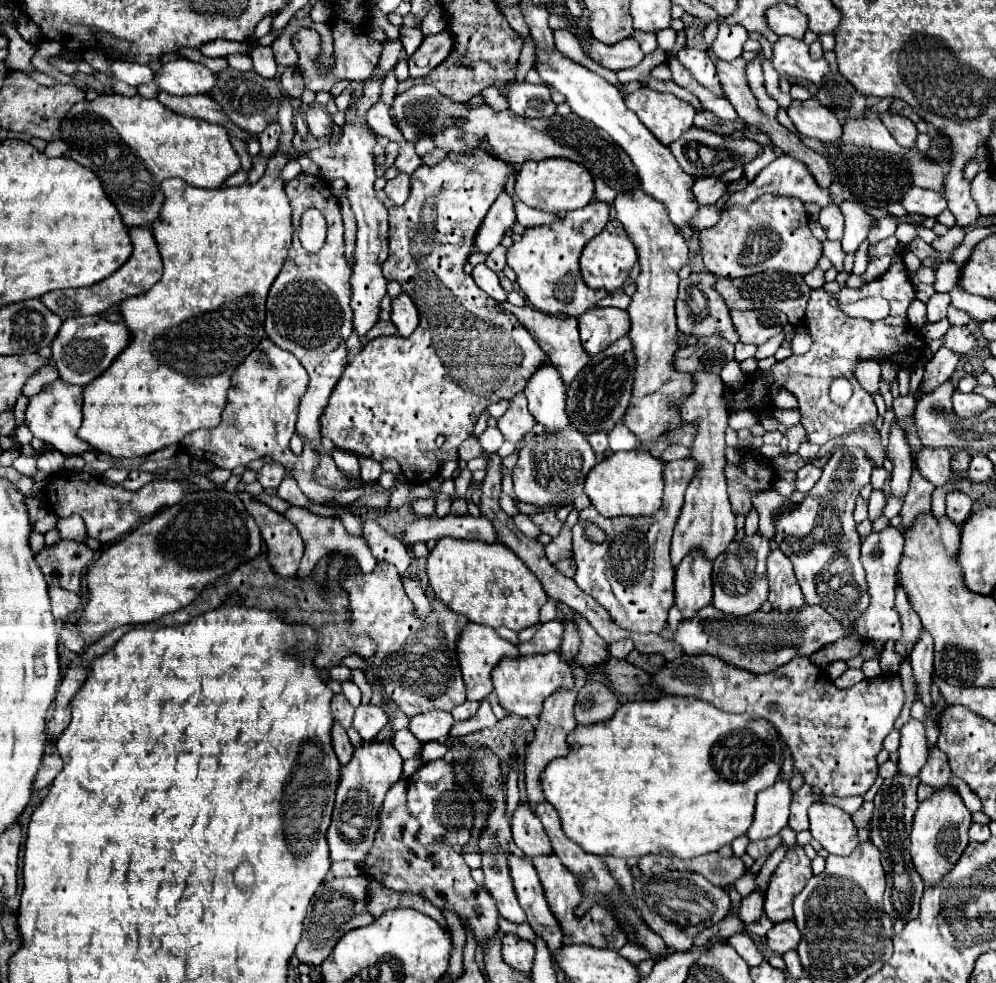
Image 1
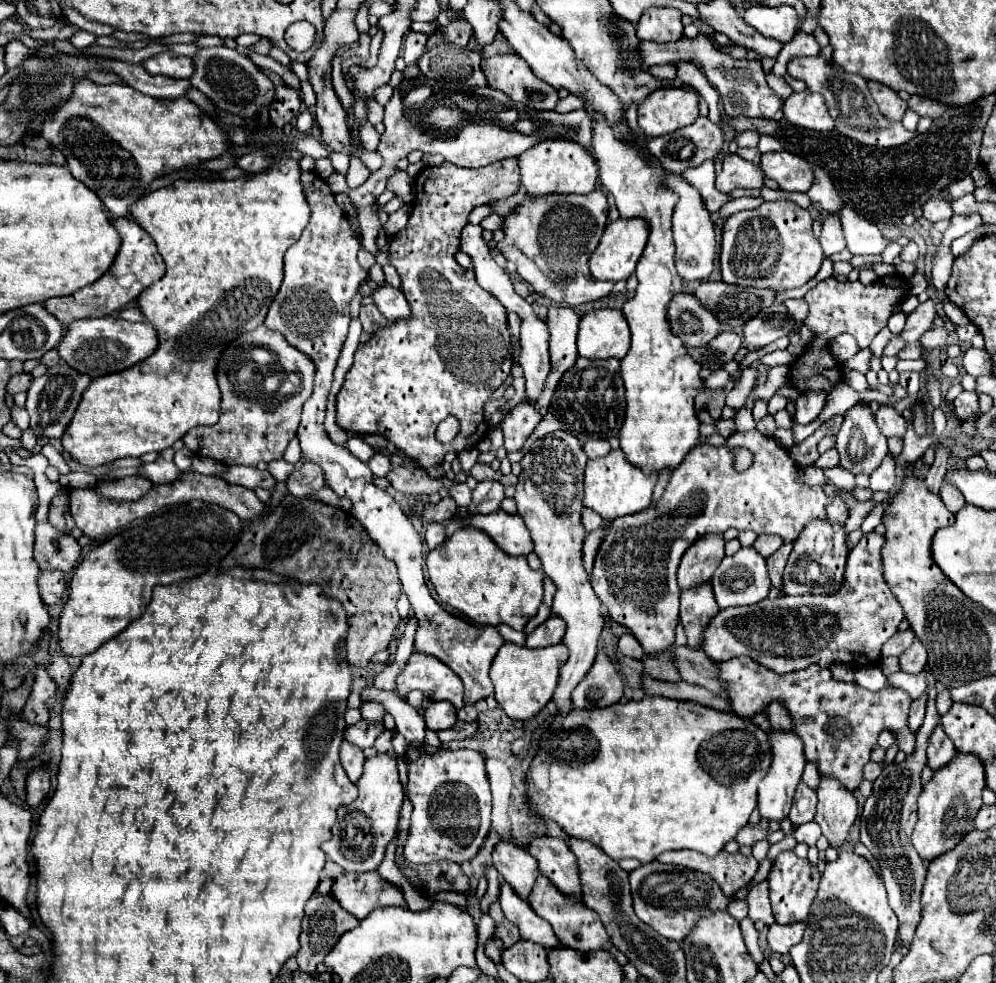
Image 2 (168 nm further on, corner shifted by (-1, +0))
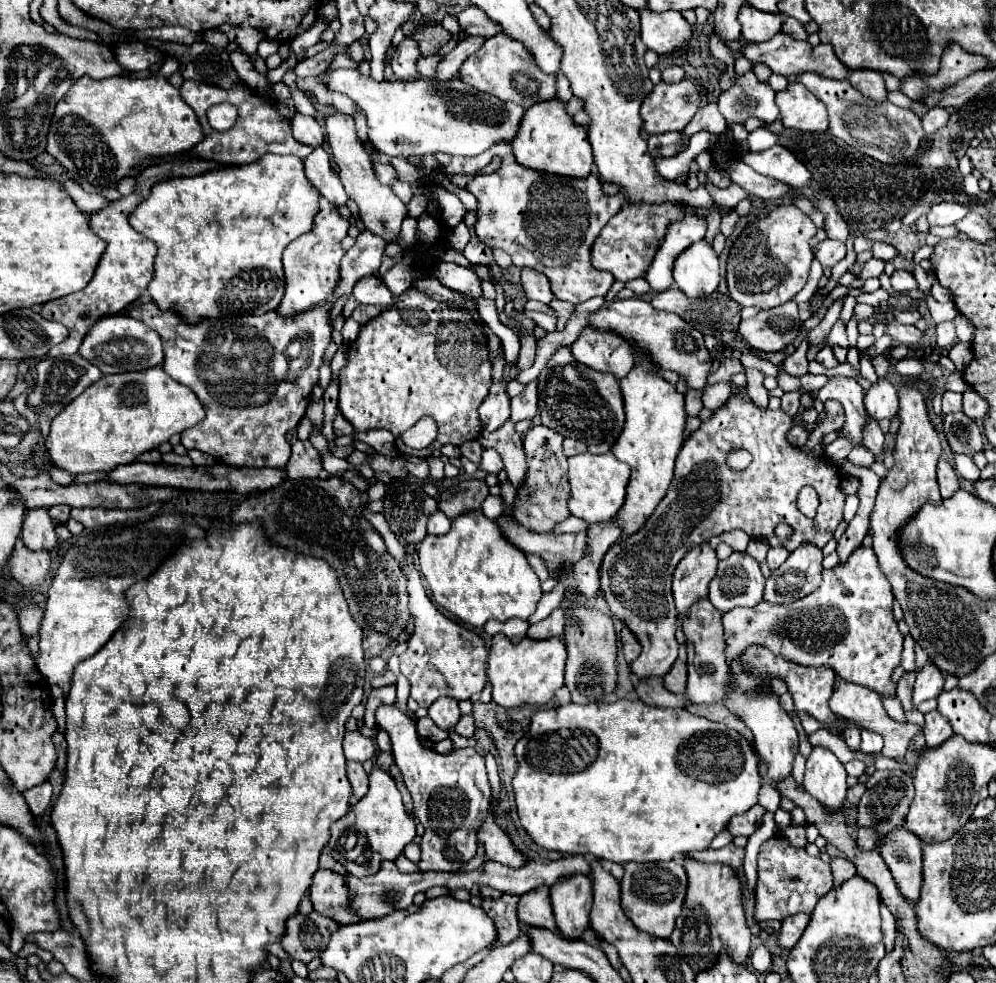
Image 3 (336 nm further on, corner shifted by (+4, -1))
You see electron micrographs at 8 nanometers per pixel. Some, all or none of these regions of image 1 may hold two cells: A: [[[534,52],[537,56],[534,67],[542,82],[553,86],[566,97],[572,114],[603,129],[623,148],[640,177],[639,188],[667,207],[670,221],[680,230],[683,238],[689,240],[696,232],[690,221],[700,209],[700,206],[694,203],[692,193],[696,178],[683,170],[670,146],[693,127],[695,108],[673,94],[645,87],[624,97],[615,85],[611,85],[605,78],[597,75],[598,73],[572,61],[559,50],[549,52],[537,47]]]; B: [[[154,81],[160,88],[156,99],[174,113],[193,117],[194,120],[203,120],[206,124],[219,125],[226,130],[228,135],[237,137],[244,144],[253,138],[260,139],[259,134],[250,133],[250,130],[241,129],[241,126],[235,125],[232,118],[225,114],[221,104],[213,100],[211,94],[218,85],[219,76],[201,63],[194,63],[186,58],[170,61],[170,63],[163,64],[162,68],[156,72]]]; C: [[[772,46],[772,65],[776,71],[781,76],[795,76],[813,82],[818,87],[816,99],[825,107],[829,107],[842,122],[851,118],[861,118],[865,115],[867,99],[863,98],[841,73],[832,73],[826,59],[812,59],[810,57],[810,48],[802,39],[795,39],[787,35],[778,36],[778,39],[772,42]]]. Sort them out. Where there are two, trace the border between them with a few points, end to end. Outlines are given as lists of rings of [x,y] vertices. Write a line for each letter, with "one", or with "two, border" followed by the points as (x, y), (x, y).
A: two, border (624, 97), (624, 103), (640, 122), (659, 141), (669, 147)
B: two, border (160, 90), (177, 96), (210, 95)
C: one

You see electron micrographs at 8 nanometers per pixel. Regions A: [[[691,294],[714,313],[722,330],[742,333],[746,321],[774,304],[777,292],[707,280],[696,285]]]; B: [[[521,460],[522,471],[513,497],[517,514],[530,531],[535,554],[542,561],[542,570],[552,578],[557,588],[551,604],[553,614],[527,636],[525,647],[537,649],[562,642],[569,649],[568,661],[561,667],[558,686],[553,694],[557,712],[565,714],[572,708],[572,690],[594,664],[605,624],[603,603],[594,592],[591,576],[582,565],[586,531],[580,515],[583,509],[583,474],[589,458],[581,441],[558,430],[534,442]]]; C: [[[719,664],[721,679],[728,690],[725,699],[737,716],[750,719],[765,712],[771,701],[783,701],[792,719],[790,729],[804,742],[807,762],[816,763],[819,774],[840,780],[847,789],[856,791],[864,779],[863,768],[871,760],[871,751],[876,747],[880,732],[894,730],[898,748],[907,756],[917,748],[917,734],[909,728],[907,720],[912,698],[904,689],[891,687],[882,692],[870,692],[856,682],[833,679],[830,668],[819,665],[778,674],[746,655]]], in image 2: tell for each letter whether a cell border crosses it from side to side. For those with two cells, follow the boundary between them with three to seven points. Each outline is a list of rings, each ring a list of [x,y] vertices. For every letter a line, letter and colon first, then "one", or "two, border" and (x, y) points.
A: one
B: two, border (553, 614), (556, 614), (565, 623), (566, 628), (561, 638), (562, 641)
C: one

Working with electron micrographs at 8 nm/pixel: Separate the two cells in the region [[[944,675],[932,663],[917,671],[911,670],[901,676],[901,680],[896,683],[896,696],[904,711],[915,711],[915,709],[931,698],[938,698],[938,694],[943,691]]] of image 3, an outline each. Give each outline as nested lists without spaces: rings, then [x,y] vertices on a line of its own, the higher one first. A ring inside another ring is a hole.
[[[926,663],[926,666],[917,672],[916,682],[912,693],[912,704],[916,709],[921,702],[938,698],[938,694],[943,691],[944,675],[932,663]]]
[[[917,669],[905,672],[905,674],[901,676],[901,680],[896,683],[896,696],[898,701],[901,701],[904,711],[915,711],[912,704],[912,693],[917,672]]]

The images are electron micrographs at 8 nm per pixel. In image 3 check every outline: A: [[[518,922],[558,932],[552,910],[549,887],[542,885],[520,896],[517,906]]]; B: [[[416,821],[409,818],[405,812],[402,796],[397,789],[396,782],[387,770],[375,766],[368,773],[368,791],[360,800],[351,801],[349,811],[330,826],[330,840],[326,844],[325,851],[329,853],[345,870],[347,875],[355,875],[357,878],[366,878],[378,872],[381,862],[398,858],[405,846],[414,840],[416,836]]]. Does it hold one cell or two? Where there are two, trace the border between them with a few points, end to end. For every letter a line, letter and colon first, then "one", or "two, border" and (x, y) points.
A: one
B: one

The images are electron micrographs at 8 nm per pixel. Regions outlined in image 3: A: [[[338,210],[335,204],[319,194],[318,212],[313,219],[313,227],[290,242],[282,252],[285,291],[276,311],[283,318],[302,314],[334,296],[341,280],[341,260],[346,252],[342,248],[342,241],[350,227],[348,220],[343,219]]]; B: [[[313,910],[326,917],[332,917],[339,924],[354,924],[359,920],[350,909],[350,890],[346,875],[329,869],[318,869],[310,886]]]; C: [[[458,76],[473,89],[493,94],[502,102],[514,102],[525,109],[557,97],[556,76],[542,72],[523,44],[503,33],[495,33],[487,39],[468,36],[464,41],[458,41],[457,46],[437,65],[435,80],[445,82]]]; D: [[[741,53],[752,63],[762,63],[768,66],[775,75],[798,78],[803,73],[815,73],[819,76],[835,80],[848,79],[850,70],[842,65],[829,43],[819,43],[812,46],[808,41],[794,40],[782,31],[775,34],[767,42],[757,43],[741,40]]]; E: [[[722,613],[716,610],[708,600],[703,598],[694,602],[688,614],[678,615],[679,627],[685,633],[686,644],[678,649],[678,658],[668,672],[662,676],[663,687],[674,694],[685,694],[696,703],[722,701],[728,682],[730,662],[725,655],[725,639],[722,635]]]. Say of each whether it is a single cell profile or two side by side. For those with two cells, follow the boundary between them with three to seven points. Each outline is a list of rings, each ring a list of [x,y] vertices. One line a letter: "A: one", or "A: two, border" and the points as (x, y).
A: one
B: one
C: two, border (485, 39), (460, 65), (457, 72), (459, 75)
D: one
E: two, border (685, 644), (687, 653), (685, 693)

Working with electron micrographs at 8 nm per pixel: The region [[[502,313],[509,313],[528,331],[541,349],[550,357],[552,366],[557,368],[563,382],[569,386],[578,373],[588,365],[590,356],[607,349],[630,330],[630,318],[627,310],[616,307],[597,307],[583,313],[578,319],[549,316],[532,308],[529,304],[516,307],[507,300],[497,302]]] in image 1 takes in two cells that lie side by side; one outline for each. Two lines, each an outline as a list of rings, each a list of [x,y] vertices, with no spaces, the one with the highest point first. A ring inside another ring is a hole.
[[[507,300],[497,302],[497,307],[502,313],[509,313],[528,331],[541,349],[550,357],[552,366],[557,368],[563,382],[569,386],[574,381],[578,373],[588,365],[590,355],[585,351],[578,331],[578,319],[559,318],[559,316],[549,316],[532,308],[529,304],[524,307],[516,307]]]
[[[597,307],[578,317],[580,341],[590,356],[607,349],[630,330],[627,310],[616,307]]]

